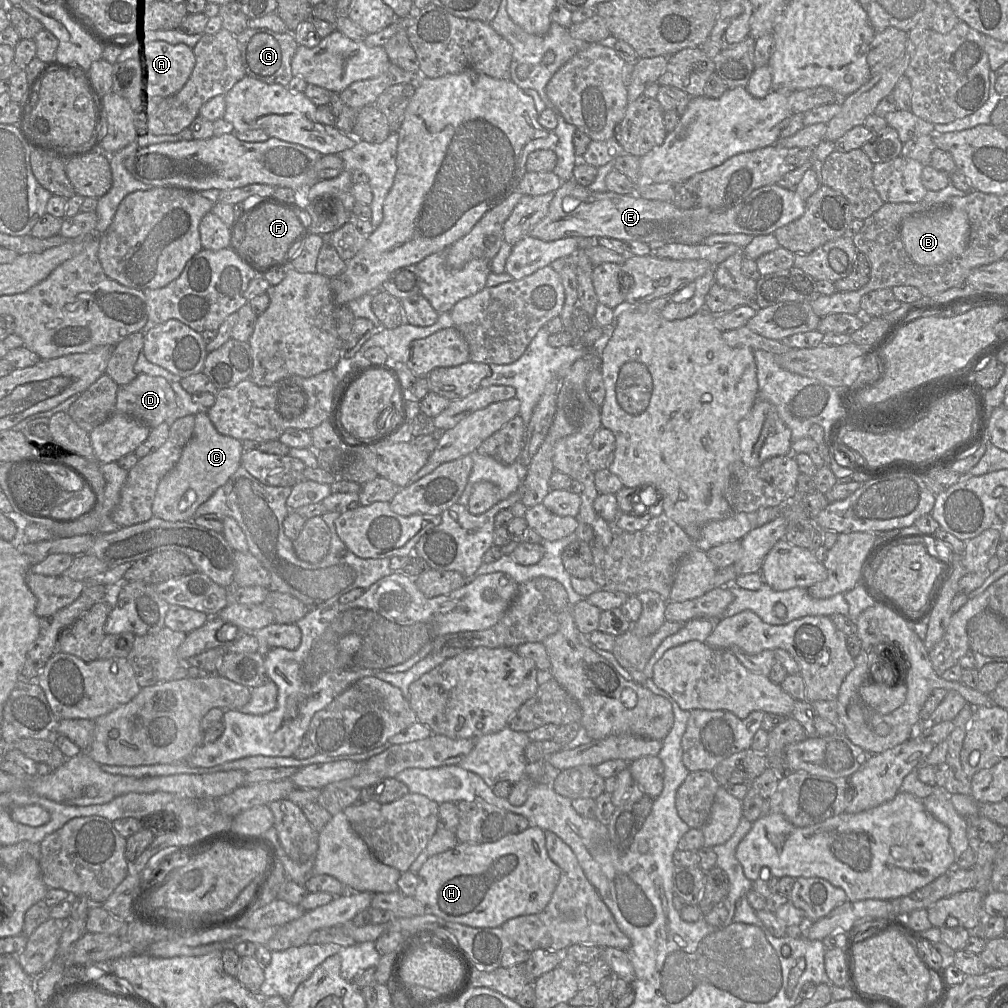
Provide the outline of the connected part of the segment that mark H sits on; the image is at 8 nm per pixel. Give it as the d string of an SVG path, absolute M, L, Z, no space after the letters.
M529 826L518 834L507 834L501 839L481 844L461 843L445 852L430 856L416 873L418 884L413 898L424 908L425 913L436 915L447 921L471 926L474 928L495 928L500 927L504 922L522 915L536 914L545 909L560 879L560 868L550 859L546 849L545 831L539 827Z

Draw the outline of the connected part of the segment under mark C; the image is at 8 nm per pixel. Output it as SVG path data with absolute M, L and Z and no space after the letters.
M205 412L195 415L191 438L177 464L160 480L152 504L154 517L165 521L191 521L197 508L207 501L241 465L241 441L220 434Z

